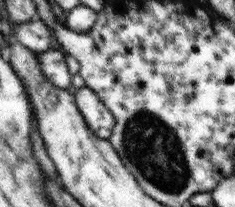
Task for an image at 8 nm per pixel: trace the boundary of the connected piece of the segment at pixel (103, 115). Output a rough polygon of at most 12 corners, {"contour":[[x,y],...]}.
{"contour":[[88,87],[74,96],[95,137],[111,137],[115,117]]}

